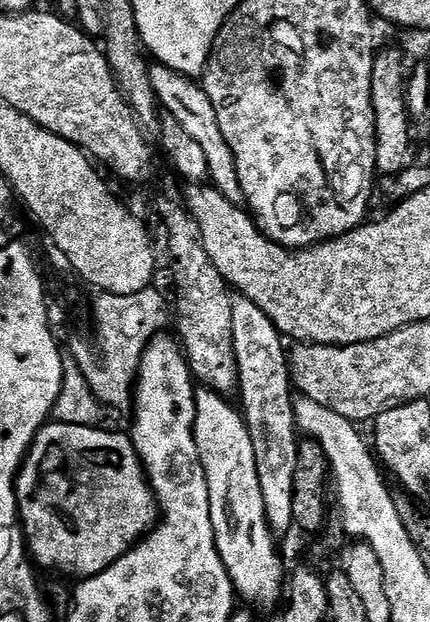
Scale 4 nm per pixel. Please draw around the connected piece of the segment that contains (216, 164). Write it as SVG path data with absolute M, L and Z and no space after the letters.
M153 62L149 66L148 72L150 73L150 85L156 94L157 104L167 114L172 115L174 121L178 121L178 125L182 125L182 129L186 129L187 135L202 148L206 157L206 169L211 186L215 187L218 193L222 193L222 197L226 197L226 201L237 205L243 204L244 194L242 193L242 185L238 181L238 165L234 165L234 153L230 153L230 145L226 145L226 137L222 137L222 128L218 125L218 113L214 113L214 104L210 102L210 97L204 92L203 86L193 76L178 73L167 67L165 63Z

